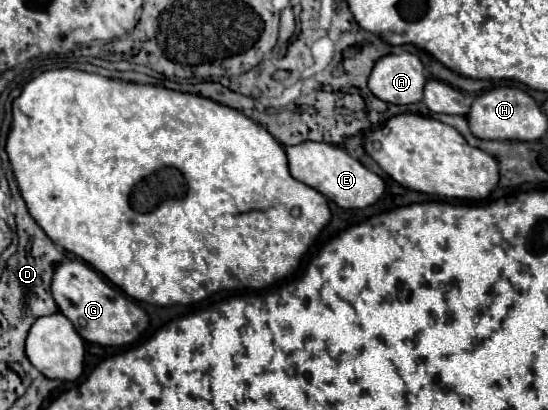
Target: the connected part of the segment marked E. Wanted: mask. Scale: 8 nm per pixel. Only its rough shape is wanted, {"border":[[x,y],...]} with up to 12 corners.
{"border":[[285,147],[291,175],[343,209],[373,205],[379,175],[343,147]]}

